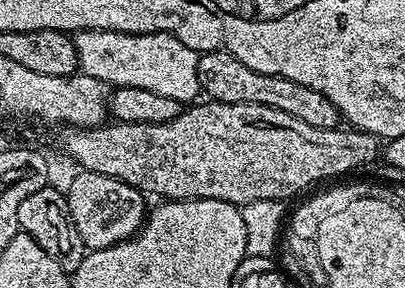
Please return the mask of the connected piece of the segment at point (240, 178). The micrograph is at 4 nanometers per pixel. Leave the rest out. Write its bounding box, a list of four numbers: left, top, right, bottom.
[60,100,383,208]

